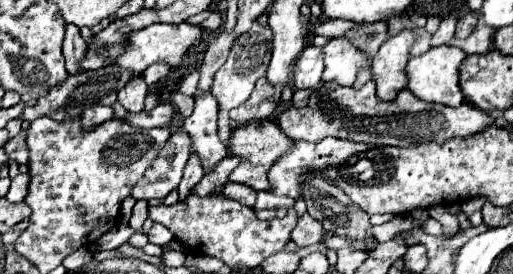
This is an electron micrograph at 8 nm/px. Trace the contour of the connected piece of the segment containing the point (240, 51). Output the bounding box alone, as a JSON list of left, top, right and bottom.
[212,21,272,146]

